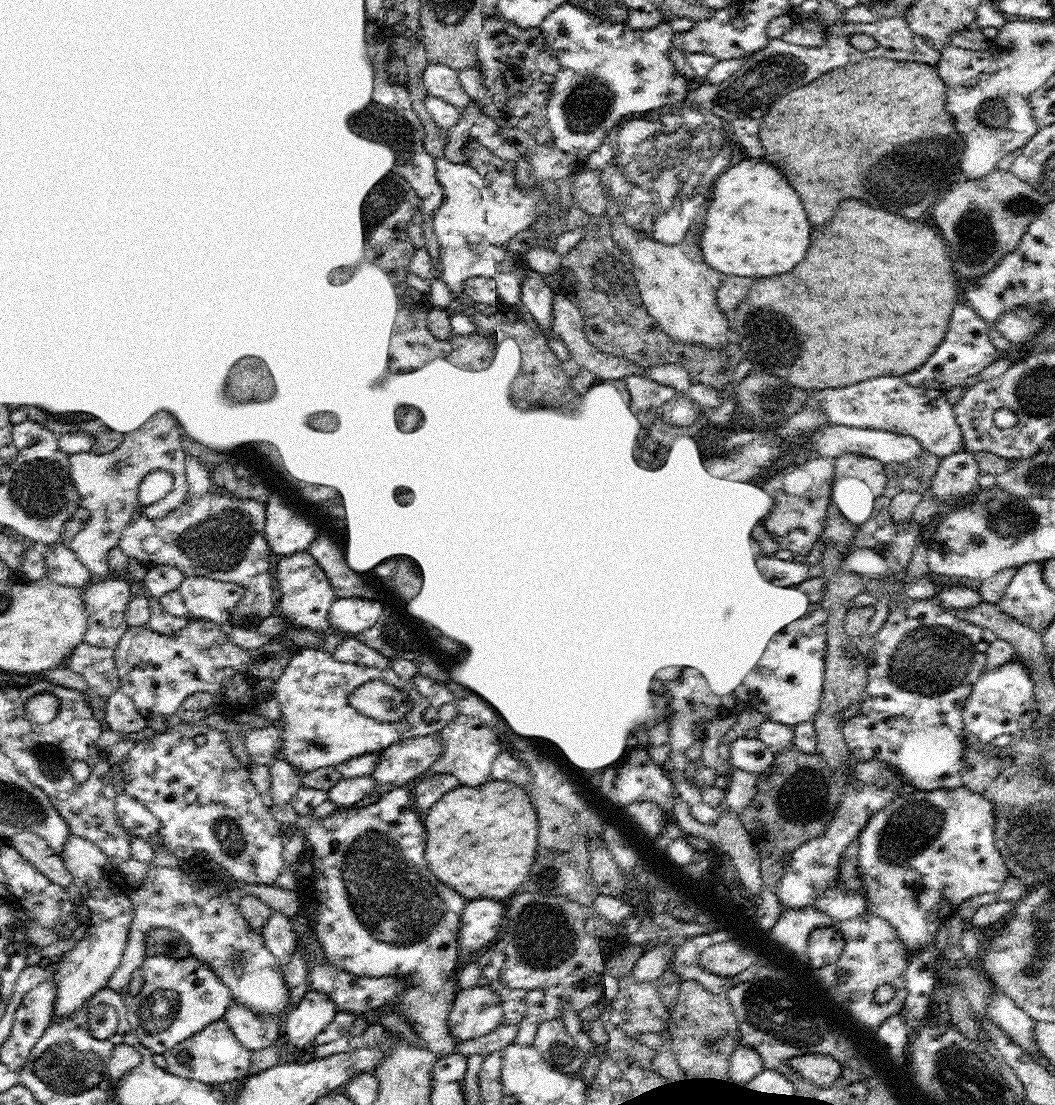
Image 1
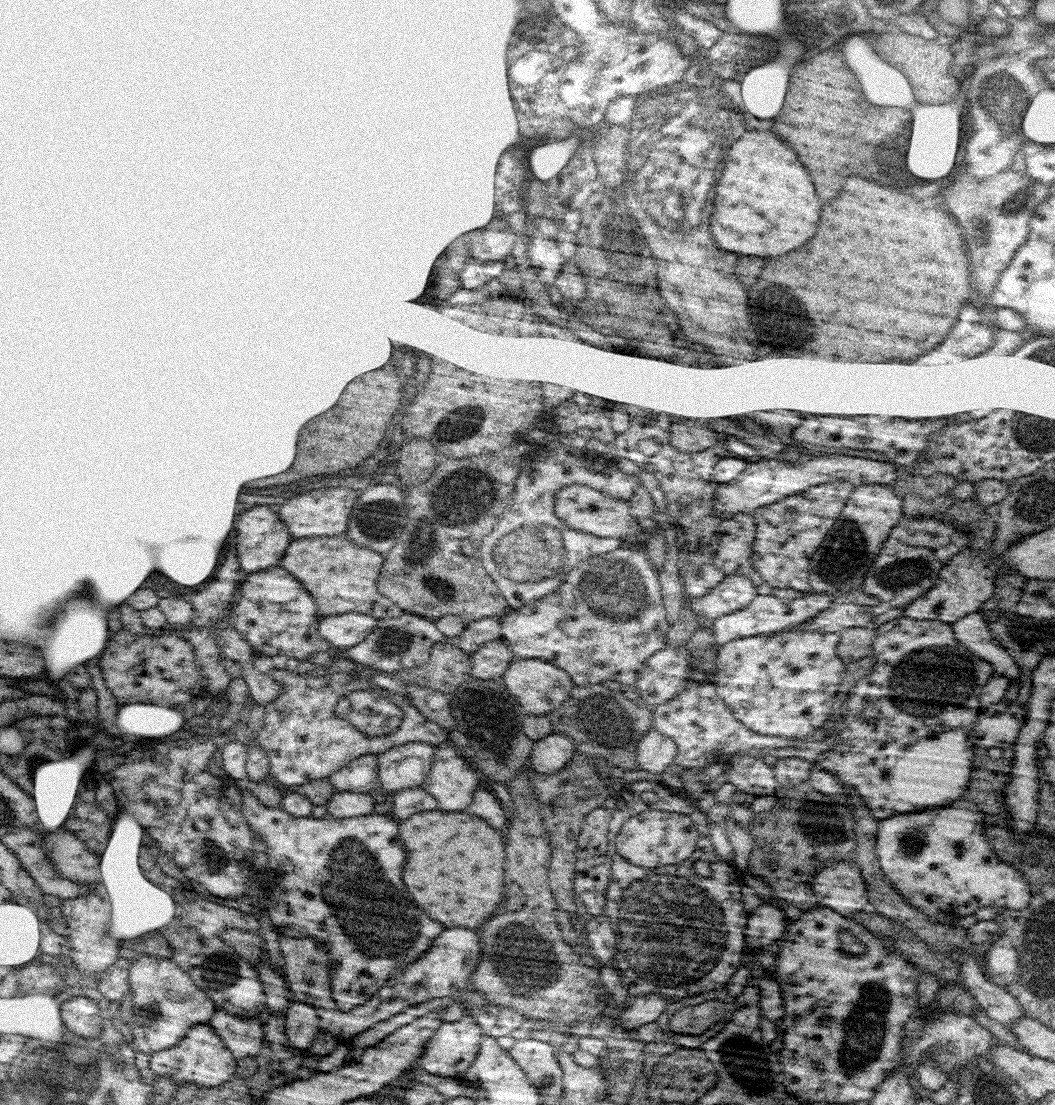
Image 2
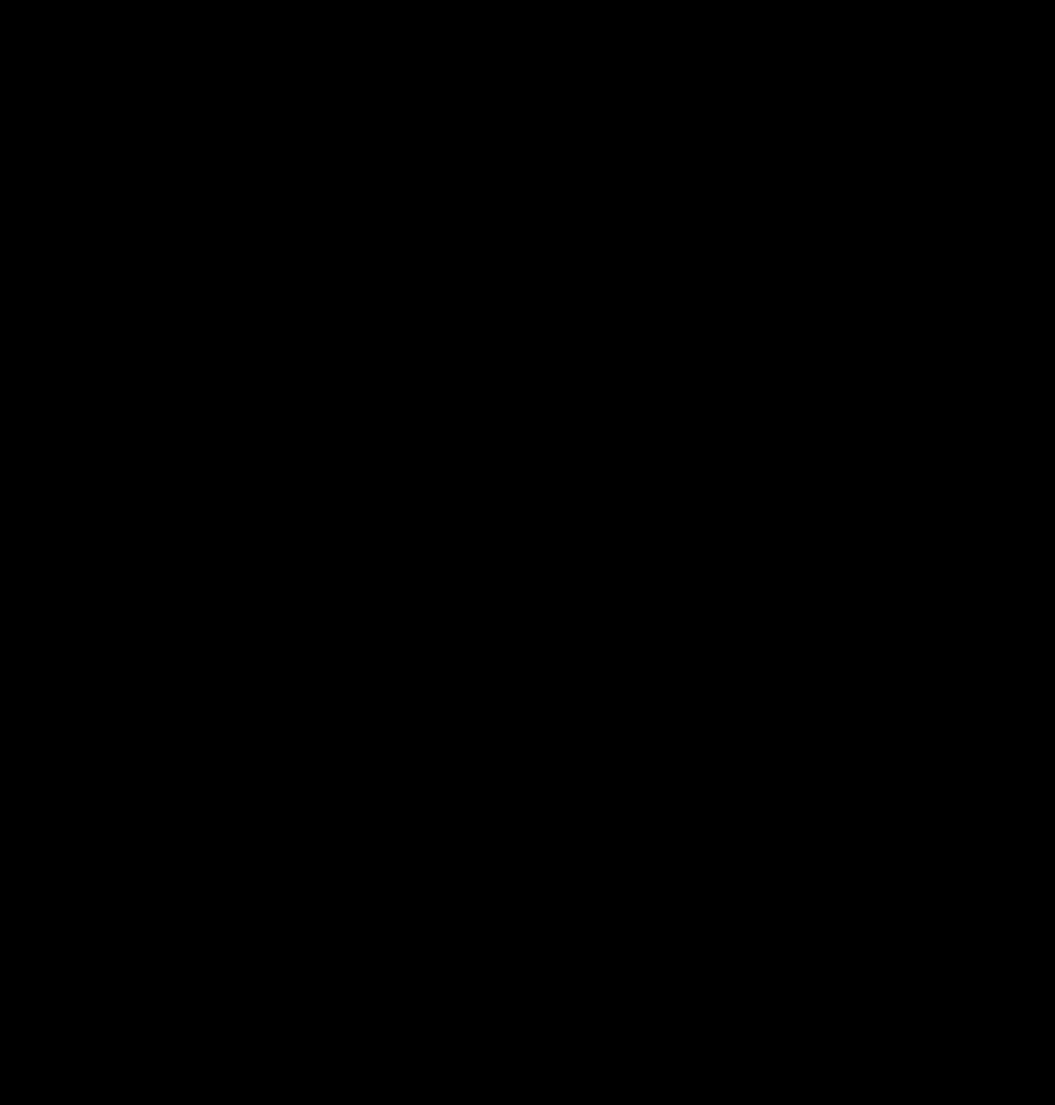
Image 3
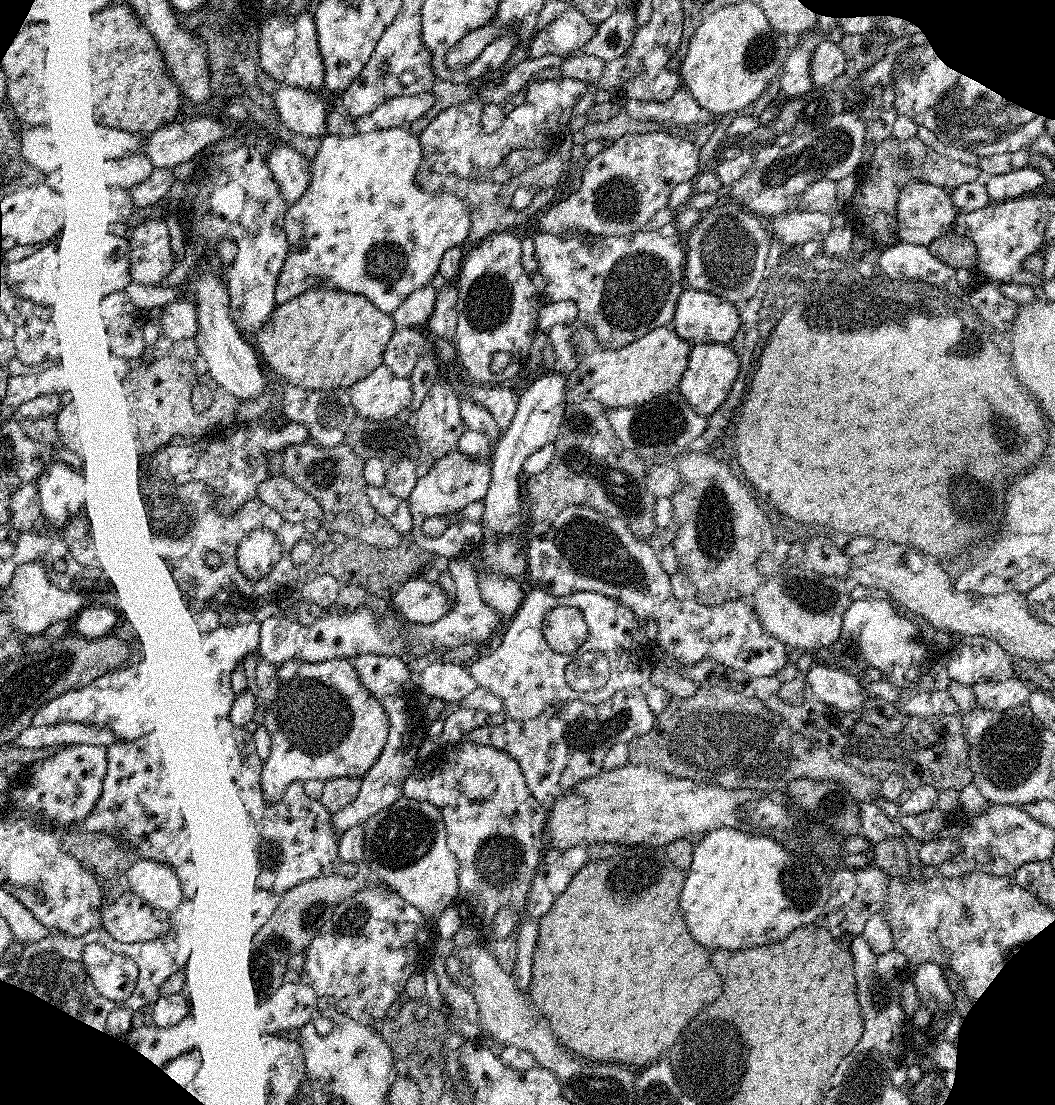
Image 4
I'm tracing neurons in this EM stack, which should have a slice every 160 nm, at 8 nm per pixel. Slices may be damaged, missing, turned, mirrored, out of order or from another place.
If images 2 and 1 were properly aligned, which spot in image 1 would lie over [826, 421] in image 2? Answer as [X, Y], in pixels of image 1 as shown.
[821, 389]

